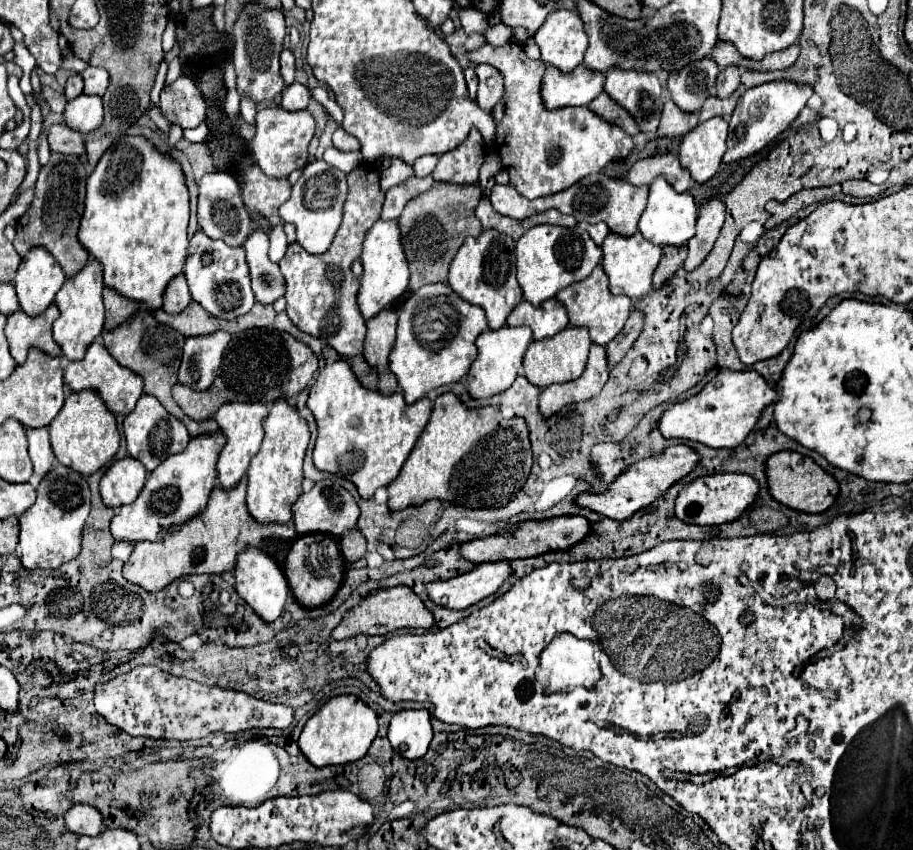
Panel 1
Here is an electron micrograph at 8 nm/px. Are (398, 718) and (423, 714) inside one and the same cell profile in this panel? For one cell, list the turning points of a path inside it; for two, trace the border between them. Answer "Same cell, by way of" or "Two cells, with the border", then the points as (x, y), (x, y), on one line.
Same cell, by way of (401, 724)

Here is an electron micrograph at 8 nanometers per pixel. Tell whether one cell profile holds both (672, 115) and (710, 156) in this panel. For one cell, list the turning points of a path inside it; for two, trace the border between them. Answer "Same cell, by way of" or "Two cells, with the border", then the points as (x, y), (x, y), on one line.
Two cells, with the border (680, 140), (684, 137), (684, 134), (687, 134), (689, 133), (689, 131), (695, 129), (695, 127), (697, 127), (697, 125), (700, 123)

